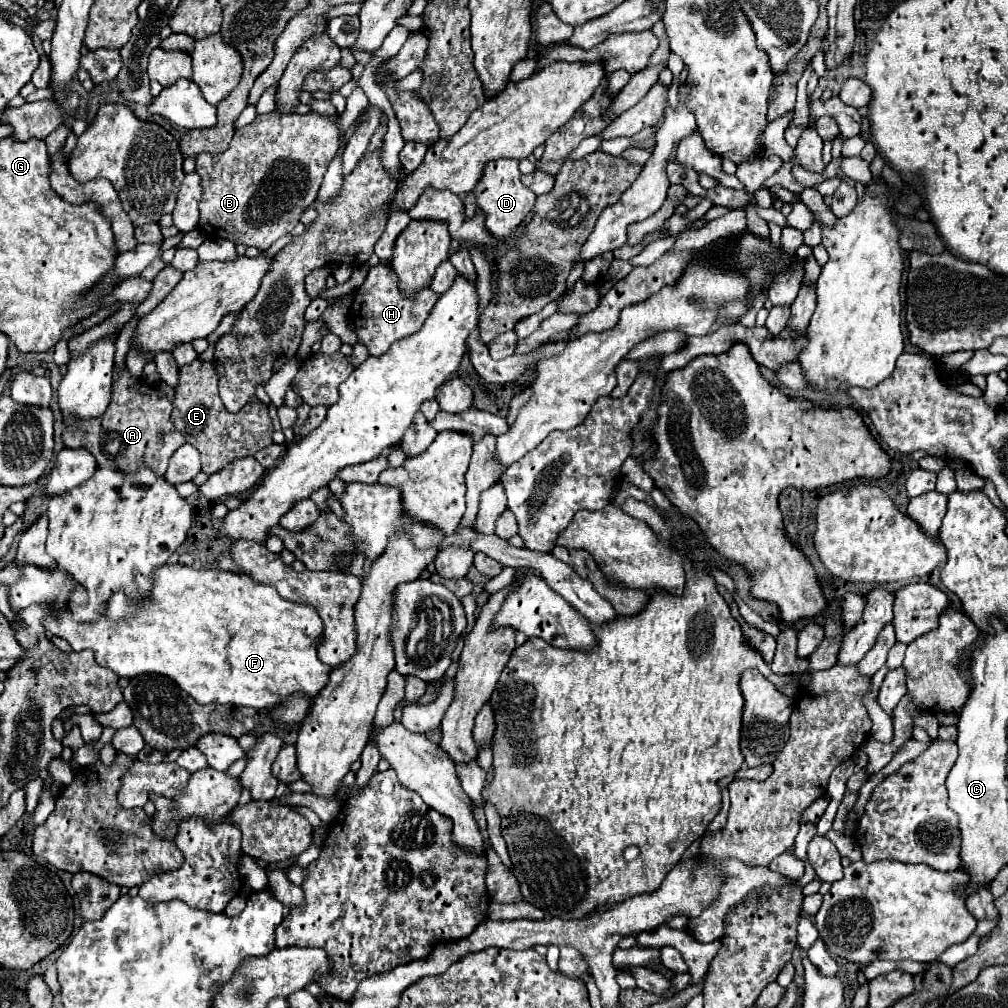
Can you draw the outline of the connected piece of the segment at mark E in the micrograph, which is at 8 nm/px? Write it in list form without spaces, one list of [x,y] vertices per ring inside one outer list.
[[[195,359],[191,365],[179,369],[179,383],[175,385],[171,415],[177,431],[181,431],[187,443],[195,445],[195,449],[201,453],[201,465],[207,475],[221,471],[239,457],[253,457],[257,451],[273,443],[273,423],[269,417],[269,409],[257,397],[251,397],[251,401],[239,413],[227,413],[217,391],[217,367],[219,363],[215,359]]]

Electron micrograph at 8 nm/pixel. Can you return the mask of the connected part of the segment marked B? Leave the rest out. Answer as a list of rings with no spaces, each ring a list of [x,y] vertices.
[[[273,111],[267,115],[257,115],[253,123],[237,129],[229,149],[221,155],[197,155],[195,171],[201,175],[203,183],[199,229],[205,231],[207,237],[229,239],[233,243],[253,245],[263,251],[269,249],[279,237],[291,233],[291,229],[299,223],[301,213],[315,201],[327,165],[339,149],[339,131],[335,121],[335,115],[319,115],[313,111],[307,115]]]

